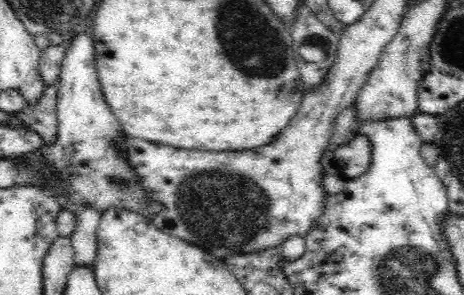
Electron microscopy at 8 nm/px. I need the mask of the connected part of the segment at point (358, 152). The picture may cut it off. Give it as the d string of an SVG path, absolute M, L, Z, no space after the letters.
M357 134L355 138L339 146L333 152L334 164L345 181L363 176L372 162L372 147L369 138Z

